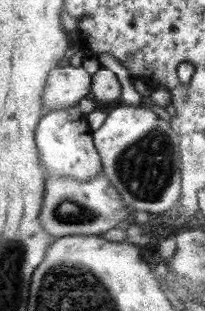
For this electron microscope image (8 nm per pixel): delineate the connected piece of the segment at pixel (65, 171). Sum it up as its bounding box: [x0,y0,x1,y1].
[35,105,102,182]

